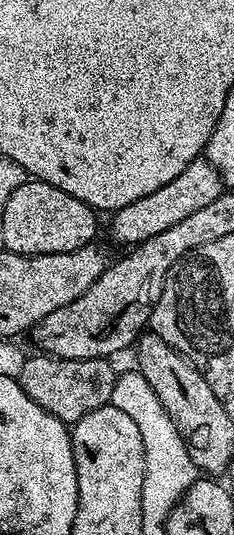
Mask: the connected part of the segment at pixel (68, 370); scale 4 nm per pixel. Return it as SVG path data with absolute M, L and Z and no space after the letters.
M46 355L24 356L21 363L21 371L17 378L19 385L49 415L61 419L64 423L74 423L89 415L89 411L97 411L97 407L108 404L113 395L113 387L117 376L117 369L111 366L112 362L106 357L94 357L93 359L61 359L60 357L48 357Z

